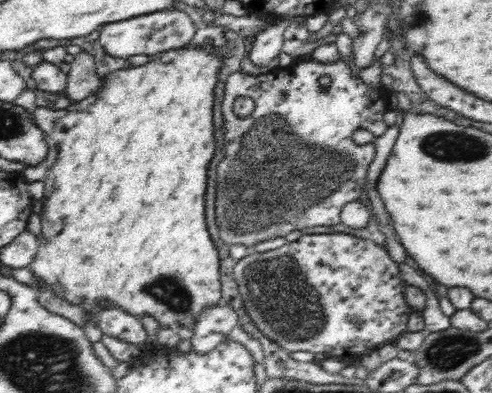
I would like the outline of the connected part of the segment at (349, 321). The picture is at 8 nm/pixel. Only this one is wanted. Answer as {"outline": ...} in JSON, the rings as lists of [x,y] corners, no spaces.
{"outline":[[[349,233],[304,234],[272,252],[246,255],[235,264],[232,276],[256,328],[278,347],[290,352],[304,350],[350,363],[406,333],[412,314],[404,297],[406,283],[399,276],[398,264],[375,241]]]}

